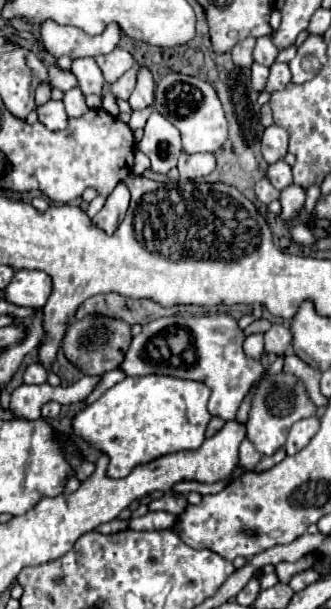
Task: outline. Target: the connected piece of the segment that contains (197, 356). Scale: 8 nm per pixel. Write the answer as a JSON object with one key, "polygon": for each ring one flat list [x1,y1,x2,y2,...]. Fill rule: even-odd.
{"polygon":[[175,314,175,316,169,316,169,318,157,318,149,324,145,324,141,334,137,334,131,340,131,346,129,346,125,360,119,368,127,376,167,374,167,376,175,376,175,378,203,382,211,388,211,398,209,398,211,416,219,416,223,420,235,420,239,404,243,402,243,398,249,392,249,388,253,386,253,382,259,380,263,370,265,370,261,360,249,358,245,354,243,340,245,340,245,332,239,328,239,320,229,316,229,314,215,314,215,316,205,314,205,316,191,316,191,318,183,318,181,314]]}

